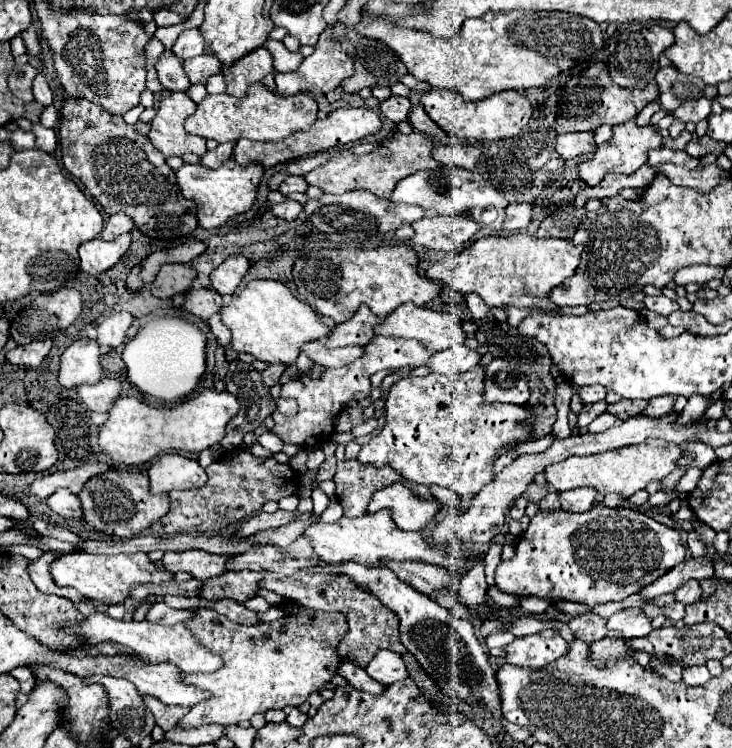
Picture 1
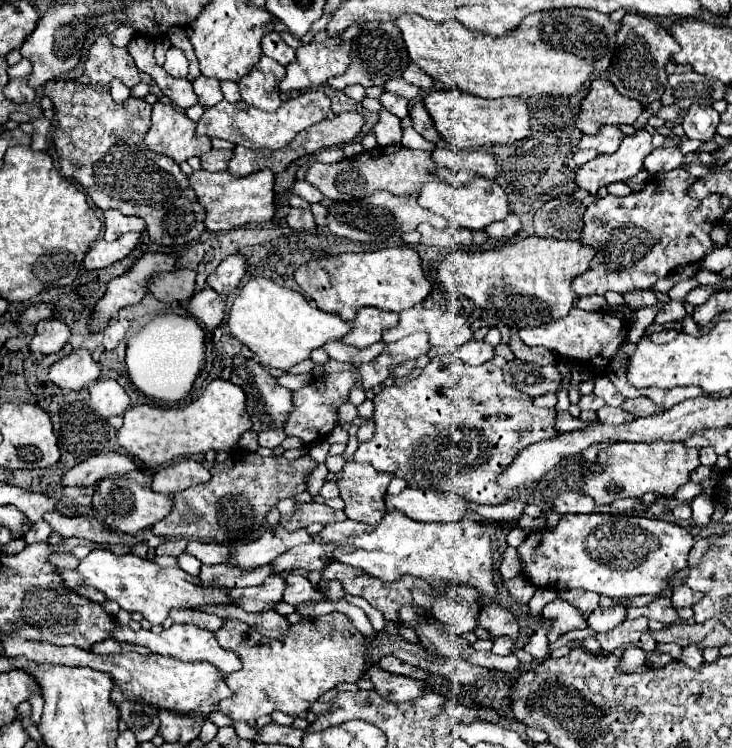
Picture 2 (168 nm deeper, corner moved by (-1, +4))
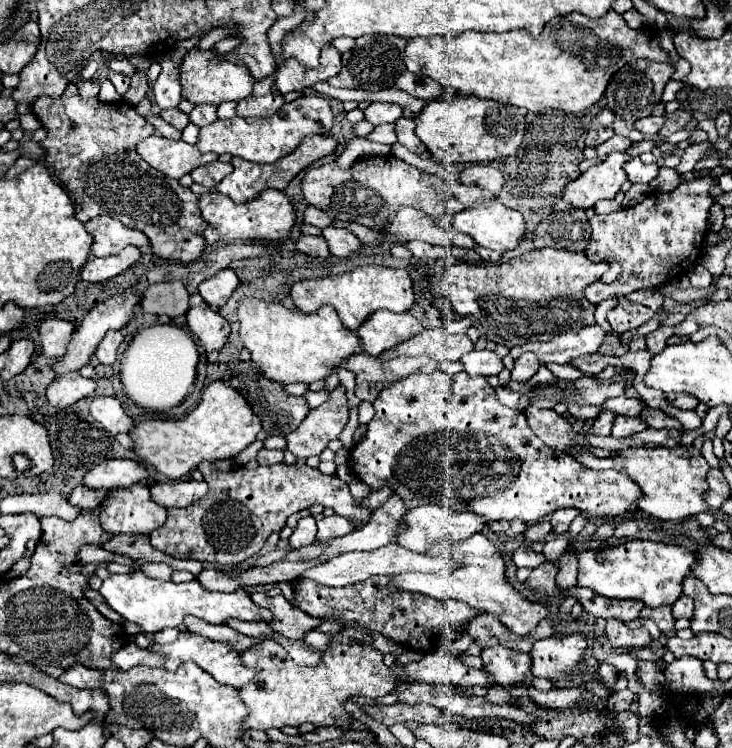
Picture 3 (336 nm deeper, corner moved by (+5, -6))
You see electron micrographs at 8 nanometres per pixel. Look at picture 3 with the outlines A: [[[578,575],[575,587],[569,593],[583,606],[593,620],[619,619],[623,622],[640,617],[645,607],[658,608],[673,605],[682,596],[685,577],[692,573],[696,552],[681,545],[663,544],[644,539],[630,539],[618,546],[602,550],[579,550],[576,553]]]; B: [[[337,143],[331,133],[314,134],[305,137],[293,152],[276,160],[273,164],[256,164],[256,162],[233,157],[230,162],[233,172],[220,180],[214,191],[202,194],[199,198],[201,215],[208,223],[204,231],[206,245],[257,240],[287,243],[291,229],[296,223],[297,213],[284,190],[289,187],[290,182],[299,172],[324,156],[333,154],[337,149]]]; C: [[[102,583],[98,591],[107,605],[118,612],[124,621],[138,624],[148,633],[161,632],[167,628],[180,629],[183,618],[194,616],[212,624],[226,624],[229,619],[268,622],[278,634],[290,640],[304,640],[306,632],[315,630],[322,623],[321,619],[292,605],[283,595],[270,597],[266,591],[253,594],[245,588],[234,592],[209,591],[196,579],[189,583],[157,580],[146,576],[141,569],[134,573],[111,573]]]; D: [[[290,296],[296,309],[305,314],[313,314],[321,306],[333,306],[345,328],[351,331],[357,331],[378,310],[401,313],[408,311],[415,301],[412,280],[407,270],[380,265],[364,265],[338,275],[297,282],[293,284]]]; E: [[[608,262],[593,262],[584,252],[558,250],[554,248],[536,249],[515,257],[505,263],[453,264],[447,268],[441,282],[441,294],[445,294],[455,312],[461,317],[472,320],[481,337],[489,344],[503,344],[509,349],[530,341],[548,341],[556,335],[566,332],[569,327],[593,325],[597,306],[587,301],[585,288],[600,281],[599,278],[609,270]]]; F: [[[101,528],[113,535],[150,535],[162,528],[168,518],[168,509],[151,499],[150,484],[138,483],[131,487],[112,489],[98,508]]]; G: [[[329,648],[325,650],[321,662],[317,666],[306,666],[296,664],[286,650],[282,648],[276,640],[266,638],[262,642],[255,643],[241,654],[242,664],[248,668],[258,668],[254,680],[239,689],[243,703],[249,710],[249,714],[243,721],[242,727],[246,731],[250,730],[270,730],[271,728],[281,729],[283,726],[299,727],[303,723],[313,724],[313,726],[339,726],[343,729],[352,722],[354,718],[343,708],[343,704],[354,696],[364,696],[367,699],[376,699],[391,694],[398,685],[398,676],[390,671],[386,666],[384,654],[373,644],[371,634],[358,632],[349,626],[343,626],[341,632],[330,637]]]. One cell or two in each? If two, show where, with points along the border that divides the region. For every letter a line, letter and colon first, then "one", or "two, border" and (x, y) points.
A: two, border (577, 585), (590, 587), (606, 598), (639, 599), (645, 605)
B: two, border (214, 191), (225, 193), (237, 203), (253, 199), (264, 189), (274, 188), (283, 191)
C: two, border (252, 594), (251, 598), (258, 605), (266, 607), (272, 614), (273, 618), (270, 622)
D: one
E: one
F: one
G: one

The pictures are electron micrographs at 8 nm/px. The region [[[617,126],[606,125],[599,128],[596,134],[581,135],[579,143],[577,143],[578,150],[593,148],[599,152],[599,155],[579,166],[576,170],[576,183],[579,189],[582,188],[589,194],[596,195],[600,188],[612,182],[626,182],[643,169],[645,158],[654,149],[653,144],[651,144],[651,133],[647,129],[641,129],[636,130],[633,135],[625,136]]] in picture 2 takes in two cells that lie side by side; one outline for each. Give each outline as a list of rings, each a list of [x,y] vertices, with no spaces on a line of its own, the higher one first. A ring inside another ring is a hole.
[[[606,125],[599,128],[596,134],[581,135],[577,143],[578,150],[593,148],[600,154],[615,152],[624,136],[617,126]]]
[[[647,129],[623,136],[617,150],[600,154],[578,167],[577,187],[596,195],[602,187],[612,182],[626,182],[644,167],[644,160],[653,152],[652,135]]]

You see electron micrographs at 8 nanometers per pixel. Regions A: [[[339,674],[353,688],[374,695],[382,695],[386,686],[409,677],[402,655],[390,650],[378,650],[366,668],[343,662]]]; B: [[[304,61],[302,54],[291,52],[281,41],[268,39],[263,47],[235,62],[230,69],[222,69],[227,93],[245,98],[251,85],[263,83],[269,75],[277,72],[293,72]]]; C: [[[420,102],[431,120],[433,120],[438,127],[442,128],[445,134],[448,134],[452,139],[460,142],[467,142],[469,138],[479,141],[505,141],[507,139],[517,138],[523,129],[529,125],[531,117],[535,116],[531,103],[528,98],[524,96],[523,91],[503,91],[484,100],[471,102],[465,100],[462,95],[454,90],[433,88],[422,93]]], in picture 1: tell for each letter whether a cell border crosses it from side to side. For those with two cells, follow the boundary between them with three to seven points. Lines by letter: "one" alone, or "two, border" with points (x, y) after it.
A: two, border (365, 668), (375, 680), (385, 686)
B: two, border (263, 46), (271, 56), (277, 71)
C: one

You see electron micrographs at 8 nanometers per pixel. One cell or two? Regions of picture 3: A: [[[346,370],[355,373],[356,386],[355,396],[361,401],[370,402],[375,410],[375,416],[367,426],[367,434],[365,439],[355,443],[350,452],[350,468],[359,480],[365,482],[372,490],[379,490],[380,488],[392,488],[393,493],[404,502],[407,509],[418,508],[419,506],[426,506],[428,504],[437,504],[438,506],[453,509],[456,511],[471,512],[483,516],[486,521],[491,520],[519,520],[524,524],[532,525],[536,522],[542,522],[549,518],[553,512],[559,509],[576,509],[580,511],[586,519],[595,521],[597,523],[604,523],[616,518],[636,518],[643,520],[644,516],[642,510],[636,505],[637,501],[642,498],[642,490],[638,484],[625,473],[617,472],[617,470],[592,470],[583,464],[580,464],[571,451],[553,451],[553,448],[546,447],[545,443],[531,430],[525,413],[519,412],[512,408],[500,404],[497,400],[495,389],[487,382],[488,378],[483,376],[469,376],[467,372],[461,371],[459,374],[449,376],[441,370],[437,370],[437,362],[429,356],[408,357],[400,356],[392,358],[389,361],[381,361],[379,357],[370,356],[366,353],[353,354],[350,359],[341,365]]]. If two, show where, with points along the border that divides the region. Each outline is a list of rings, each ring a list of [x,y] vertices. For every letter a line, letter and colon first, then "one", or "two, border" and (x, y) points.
A: two, border (436, 370), (430, 373), (417, 372), (407, 375), (386, 386), (372, 402)

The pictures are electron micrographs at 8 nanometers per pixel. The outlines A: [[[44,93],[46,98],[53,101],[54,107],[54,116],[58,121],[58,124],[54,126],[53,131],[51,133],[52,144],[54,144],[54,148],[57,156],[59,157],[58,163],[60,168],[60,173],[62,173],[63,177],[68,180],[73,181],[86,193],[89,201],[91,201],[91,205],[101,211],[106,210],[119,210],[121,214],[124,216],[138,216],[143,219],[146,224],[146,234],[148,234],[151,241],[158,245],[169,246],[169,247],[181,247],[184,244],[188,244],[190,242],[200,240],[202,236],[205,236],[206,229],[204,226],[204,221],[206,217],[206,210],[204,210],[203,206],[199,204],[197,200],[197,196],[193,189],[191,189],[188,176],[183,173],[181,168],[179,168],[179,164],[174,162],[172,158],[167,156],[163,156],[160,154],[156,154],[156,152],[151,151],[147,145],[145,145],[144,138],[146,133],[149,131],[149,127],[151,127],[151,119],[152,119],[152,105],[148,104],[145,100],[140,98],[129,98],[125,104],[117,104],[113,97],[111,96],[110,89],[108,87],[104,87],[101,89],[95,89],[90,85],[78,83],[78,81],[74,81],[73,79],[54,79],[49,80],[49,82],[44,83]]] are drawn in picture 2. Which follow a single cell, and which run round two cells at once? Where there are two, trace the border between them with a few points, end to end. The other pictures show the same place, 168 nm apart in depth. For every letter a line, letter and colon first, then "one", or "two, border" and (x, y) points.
A: one

